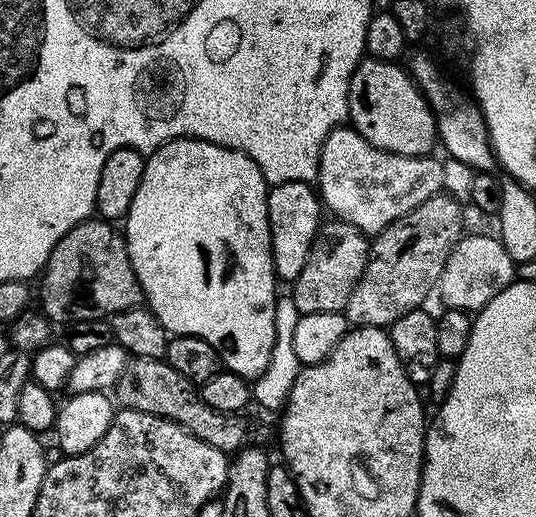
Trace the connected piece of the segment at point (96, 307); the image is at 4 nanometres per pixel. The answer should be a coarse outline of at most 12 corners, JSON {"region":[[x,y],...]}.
{"region":[[80,222],[48,255],[54,323],[139,308],[123,230]]}

